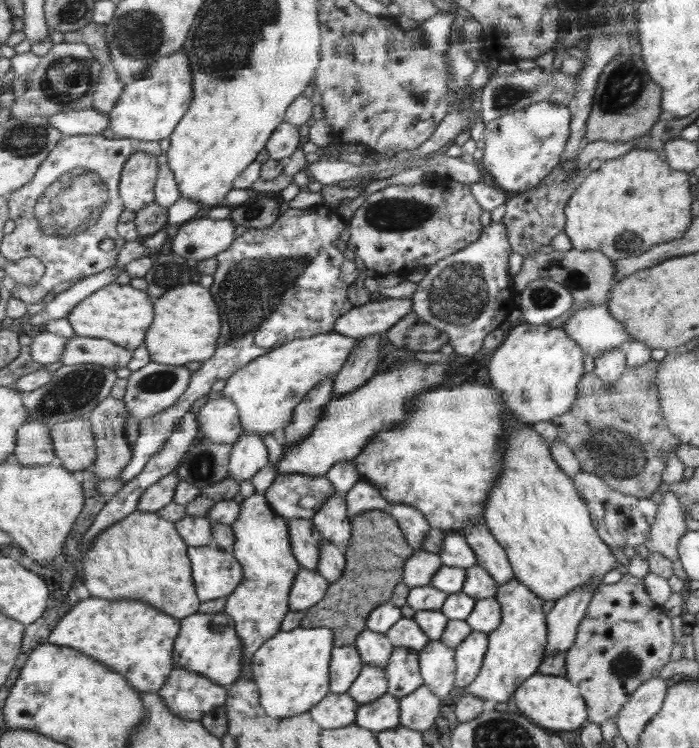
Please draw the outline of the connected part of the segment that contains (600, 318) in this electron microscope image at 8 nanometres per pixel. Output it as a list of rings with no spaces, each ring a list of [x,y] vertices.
[[[608,300],[596,306],[576,310],[572,318],[562,324],[562,328],[582,347],[582,351],[594,360],[608,349],[632,342],[624,326],[610,313]]]

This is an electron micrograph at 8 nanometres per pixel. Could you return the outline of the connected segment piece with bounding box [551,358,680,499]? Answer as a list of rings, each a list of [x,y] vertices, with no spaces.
[[[660,361],[626,367],[615,384],[608,384],[594,372],[582,376],[578,396],[566,414],[551,420],[562,439],[578,459],[580,469],[596,473],[610,488],[648,499],[662,483],[661,476],[670,453],[680,439],[670,431],[663,416],[657,374]]]

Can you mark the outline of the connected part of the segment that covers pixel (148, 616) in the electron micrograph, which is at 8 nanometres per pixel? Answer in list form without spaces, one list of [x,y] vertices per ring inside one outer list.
[[[89,597],[86,600],[80,599],[60,617],[56,628],[48,636],[47,643],[62,647],[70,646],[94,659],[102,660],[102,664],[110,664],[110,668],[118,668],[118,672],[122,672],[122,676],[130,676],[130,684],[134,684],[134,688],[138,688],[140,692],[158,693],[162,687],[165,687],[169,675],[176,666],[173,651],[177,636],[181,631],[180,622],[180,618],[168,616],[168,614],[148,606],[148,603],[144,603],[144,601],[114,600],[114,602],[110,602],[110,600],[102,600],[102,598]]]

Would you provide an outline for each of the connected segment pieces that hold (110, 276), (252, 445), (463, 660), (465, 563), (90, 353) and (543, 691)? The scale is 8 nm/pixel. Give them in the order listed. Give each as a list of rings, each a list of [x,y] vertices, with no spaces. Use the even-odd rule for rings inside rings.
[[[114,266],[105,272],[86,277],[84,280],[74,284],[74,286],[57,294],[52,301],[46,304],[42,311],[30,318],[29,323],[36,326],[36,328],[40,328],[40,326],[45,326],[48,320],[66,318],[66,316],[70,315],[70,312],[73,312],[73,308],[80,301],[106,285],[115,283],[115,279],[119,274],[118,268]]]
[[[243,431],[232,445],[228,462],[228,477],[239,483],[251,479],[269,463],[268,449],[264,439],[254,431]]]
[[[473,631],[455,649],[455,682],[453,687],[468,687],[481,672],[488,647],[488,635]]]
[[[446,532],[442,550],[438,552],[442,564],[449,567],[472,568],[477,566],[477,554],[474,552],[462,534]]]
[[[76,335],[68,337],[66,350],[60,358],[66,366],[98,363],[114,371],[126,367],[130,360],[133,360],[132,349],[122,348],[122,345],[105,338]]]
[[[540,674],[530,676],[512,696],[509,706],[530,716],[538,726],[548,730],[576,730],[586,723],[587,708],[584,698],[580,696],[578,686],[568,678]]]

